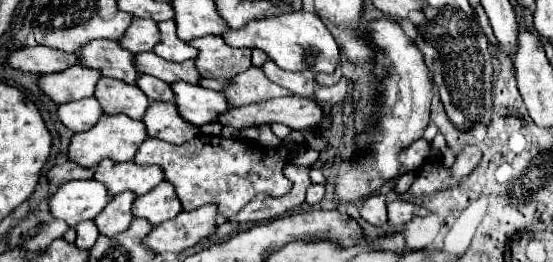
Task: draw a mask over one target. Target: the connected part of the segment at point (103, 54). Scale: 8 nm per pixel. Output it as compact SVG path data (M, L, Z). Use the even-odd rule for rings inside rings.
M91 41L79 49L79 65L89 69L97 69L103 77L121 79L125 83L137 81L139 73L135 73L135 61L131 61L133 53L121 49L117 41Z

